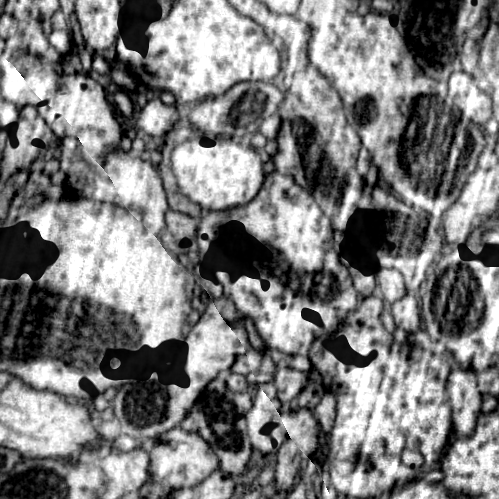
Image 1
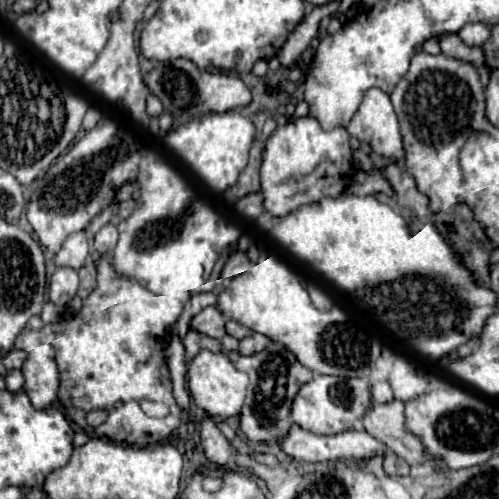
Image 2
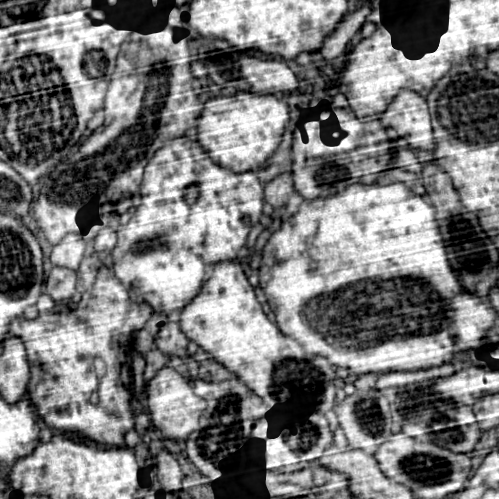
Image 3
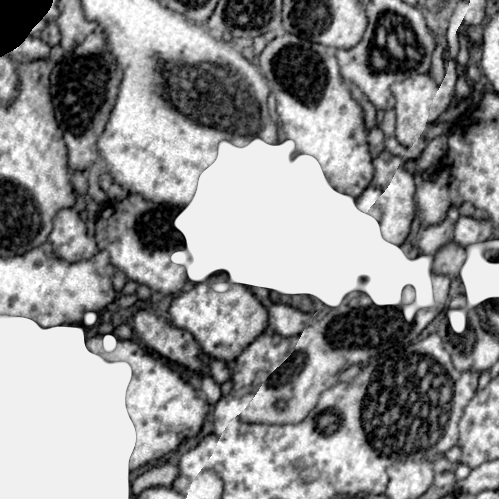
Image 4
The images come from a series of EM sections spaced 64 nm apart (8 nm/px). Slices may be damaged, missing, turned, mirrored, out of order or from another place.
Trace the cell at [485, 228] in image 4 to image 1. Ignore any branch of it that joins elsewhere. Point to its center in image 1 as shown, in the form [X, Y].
[405, 311]

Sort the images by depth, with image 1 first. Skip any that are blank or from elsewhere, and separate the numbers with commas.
1, 2, 3, 4

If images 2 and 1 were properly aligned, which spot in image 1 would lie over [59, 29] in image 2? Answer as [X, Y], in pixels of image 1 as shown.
[352, 32]

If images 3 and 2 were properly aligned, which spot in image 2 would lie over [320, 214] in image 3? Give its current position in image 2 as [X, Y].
[288, 235]

